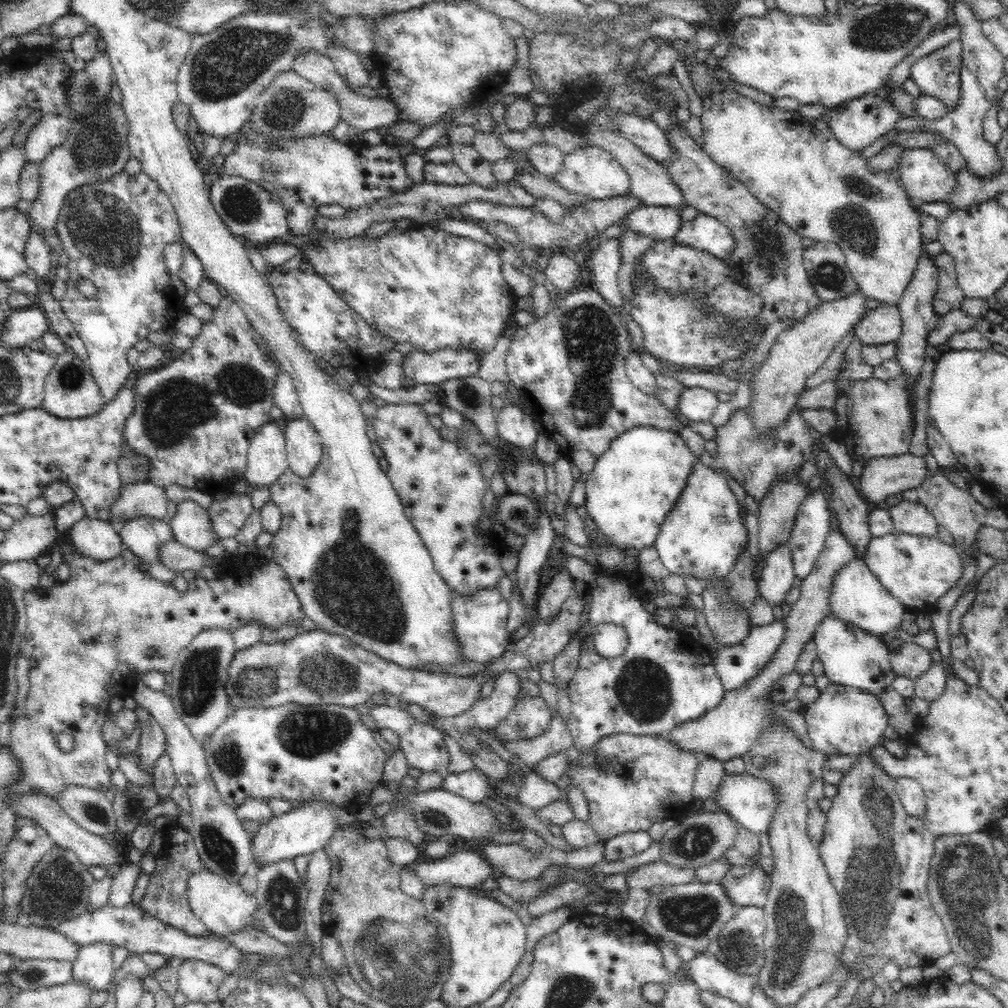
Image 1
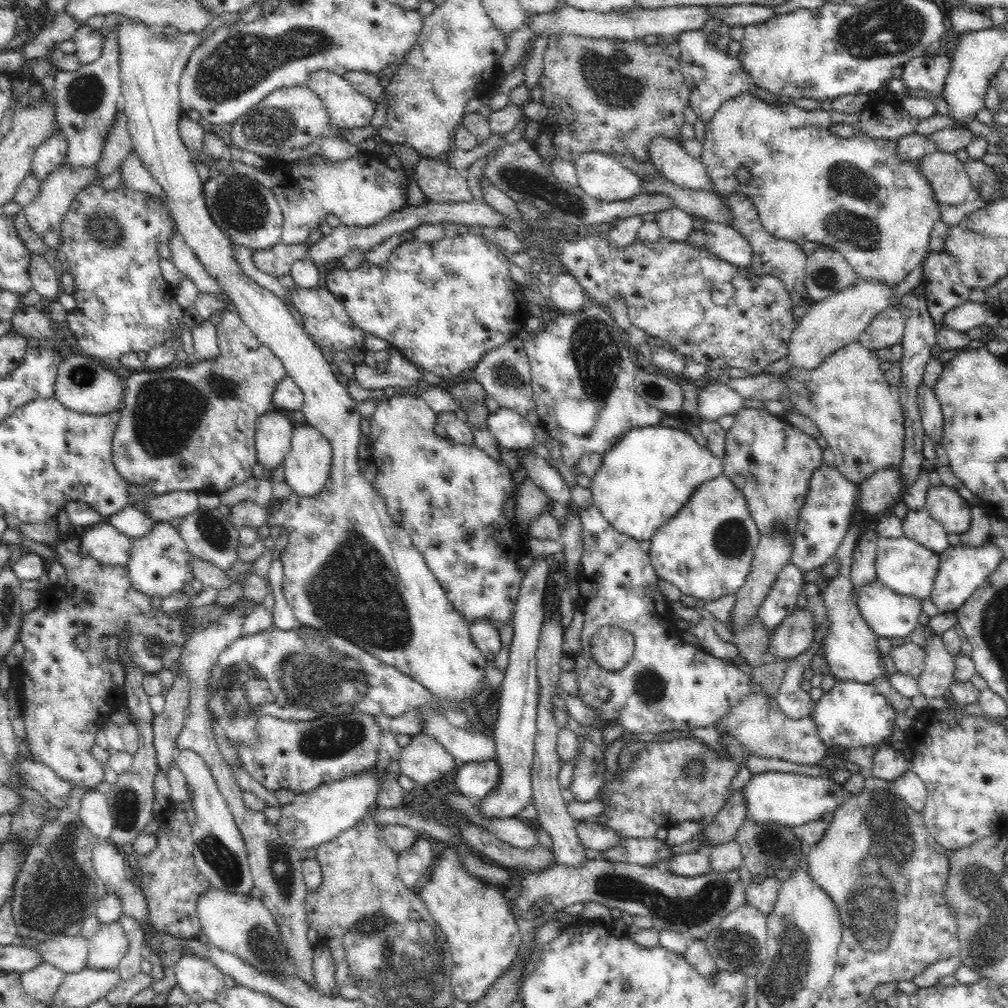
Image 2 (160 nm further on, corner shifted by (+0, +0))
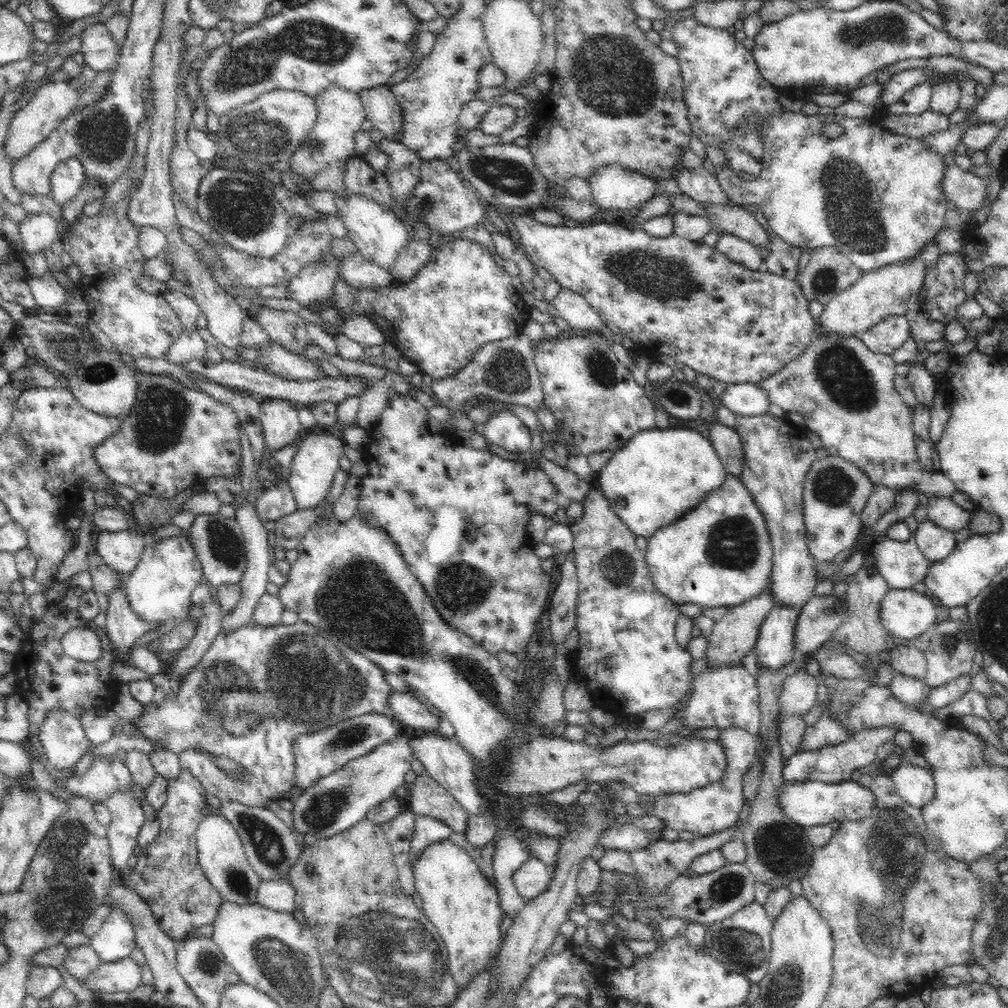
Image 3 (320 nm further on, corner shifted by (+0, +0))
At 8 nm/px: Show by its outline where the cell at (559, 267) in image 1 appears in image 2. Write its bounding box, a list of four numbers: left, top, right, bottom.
[548,273,586,314]

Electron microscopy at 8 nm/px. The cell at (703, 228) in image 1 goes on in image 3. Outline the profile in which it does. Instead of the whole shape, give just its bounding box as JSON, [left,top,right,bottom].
[715,232,762,270]

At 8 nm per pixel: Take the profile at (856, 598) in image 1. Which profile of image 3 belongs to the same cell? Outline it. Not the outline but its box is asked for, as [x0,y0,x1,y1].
[882,589,938,641]

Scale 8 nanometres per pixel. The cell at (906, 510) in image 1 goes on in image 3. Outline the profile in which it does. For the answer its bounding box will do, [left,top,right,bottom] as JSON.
[912,519,957,563]

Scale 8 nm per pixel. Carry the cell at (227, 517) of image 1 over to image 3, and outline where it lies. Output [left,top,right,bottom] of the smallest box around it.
[256,480,296,521]

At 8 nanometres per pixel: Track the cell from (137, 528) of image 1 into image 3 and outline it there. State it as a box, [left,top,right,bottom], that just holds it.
[124,535,203,625]

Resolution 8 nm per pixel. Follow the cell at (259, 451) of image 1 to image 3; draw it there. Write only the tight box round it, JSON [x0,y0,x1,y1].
[260,398,304,453]

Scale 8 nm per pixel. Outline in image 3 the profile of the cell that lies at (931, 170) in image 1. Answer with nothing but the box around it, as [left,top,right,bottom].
[944,157,987,212]

